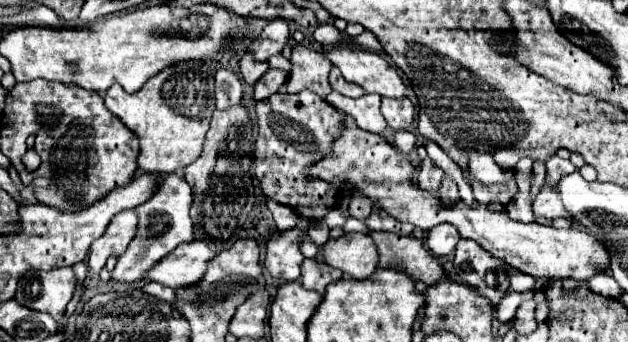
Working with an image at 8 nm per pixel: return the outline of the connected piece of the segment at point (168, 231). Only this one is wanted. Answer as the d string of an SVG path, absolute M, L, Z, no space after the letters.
M179 174L161 176L153 196L139 208L135 208L141 234L135 236L133 242L127 246L125 254L117 258L117 266L111 272L111 278L115 282L139 282L145 278L143 272L149 270L163 256L167 256L177 244L193 240L193 222L189 216L189 206L191 206L191 186L187 186L187 182Z

